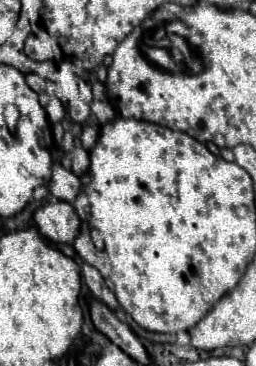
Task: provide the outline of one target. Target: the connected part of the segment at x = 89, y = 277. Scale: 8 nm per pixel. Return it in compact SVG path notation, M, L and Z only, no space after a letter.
M82 263L82 279L86 283L86 287L96 295L100 297L100 291L104 287L104 279L102 275L98 273L98 269L94 269L90 263Z

